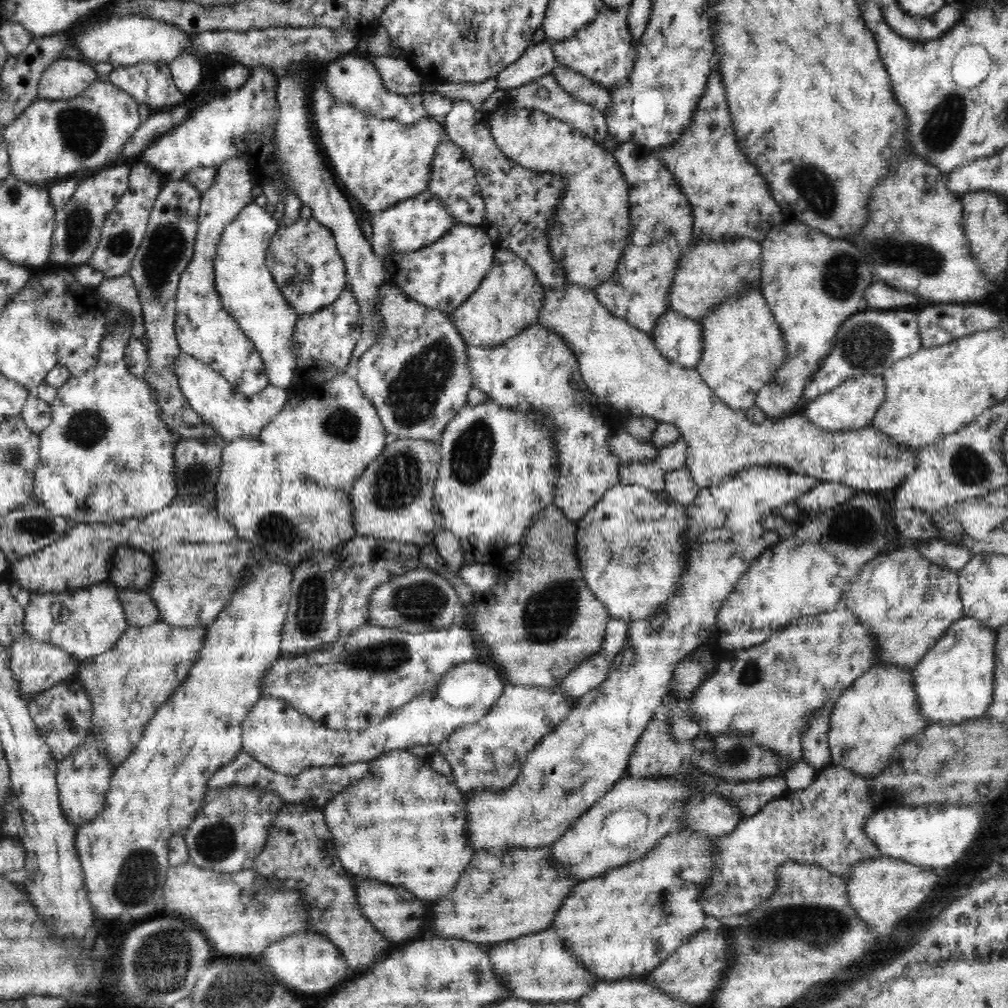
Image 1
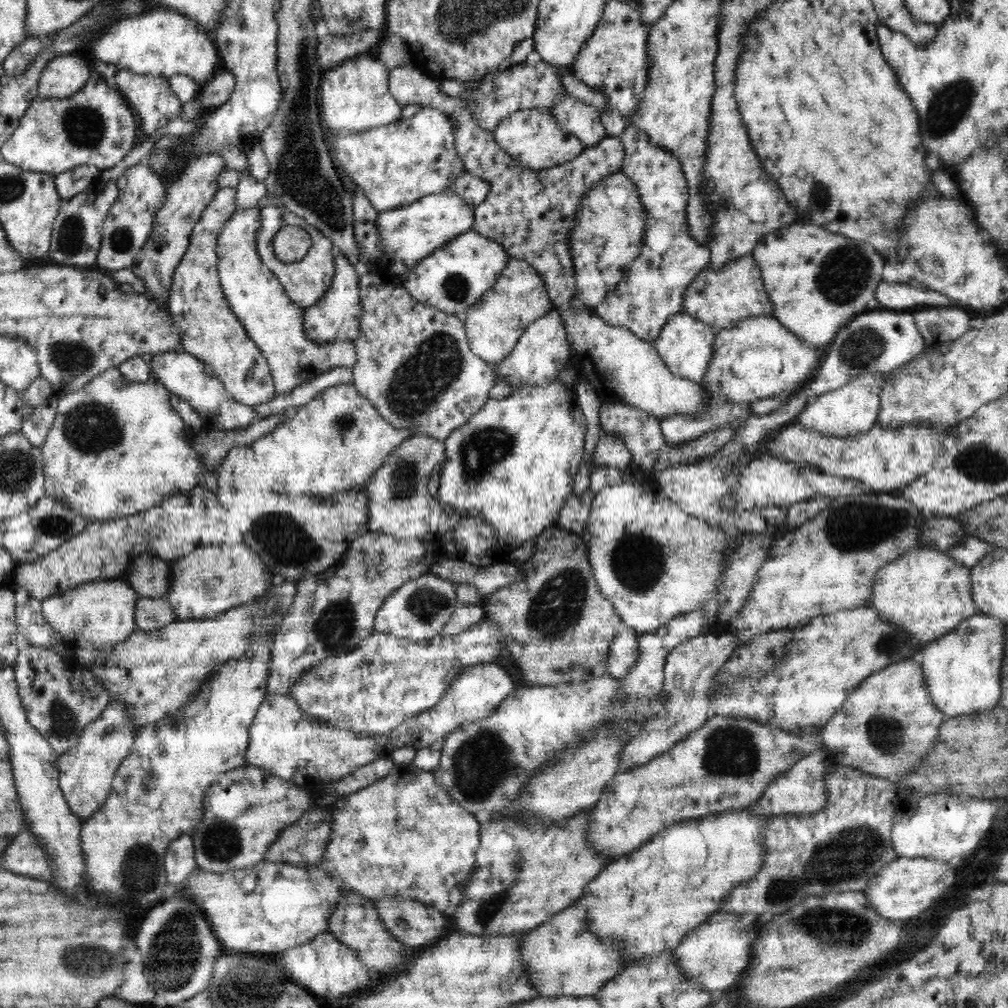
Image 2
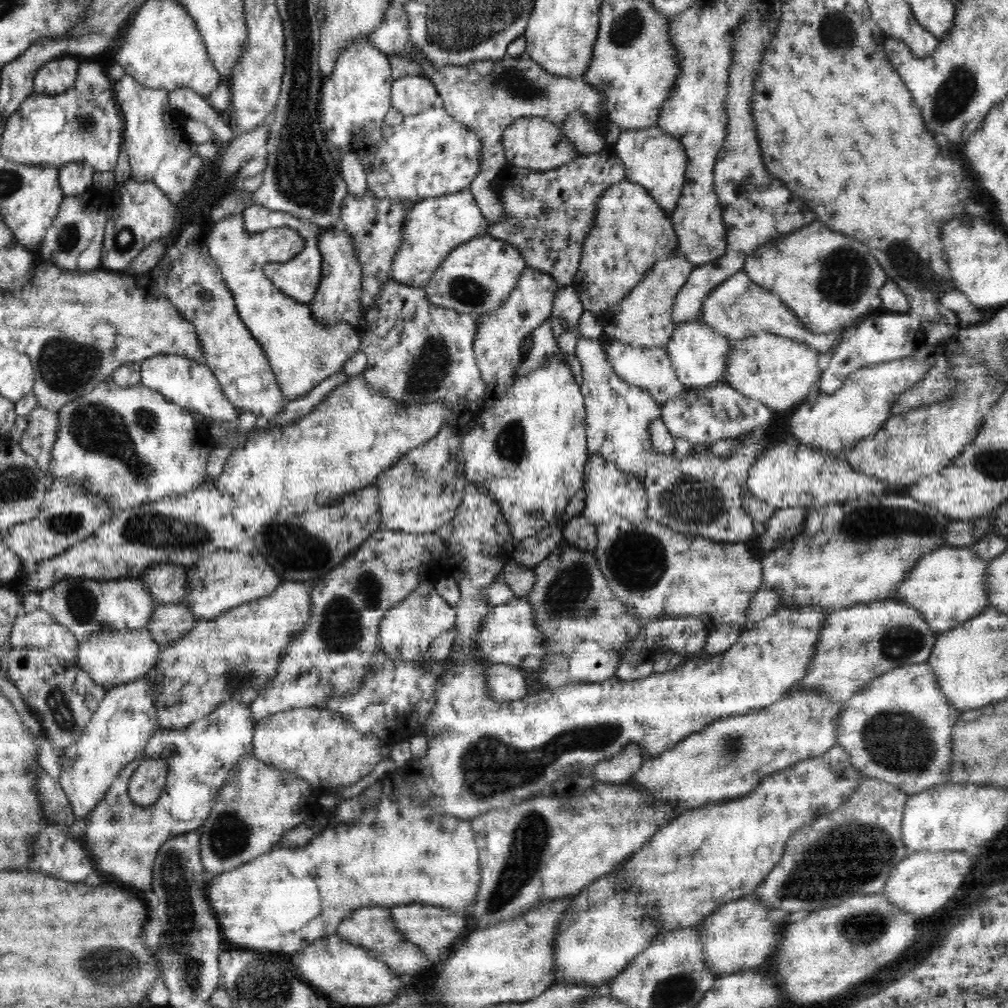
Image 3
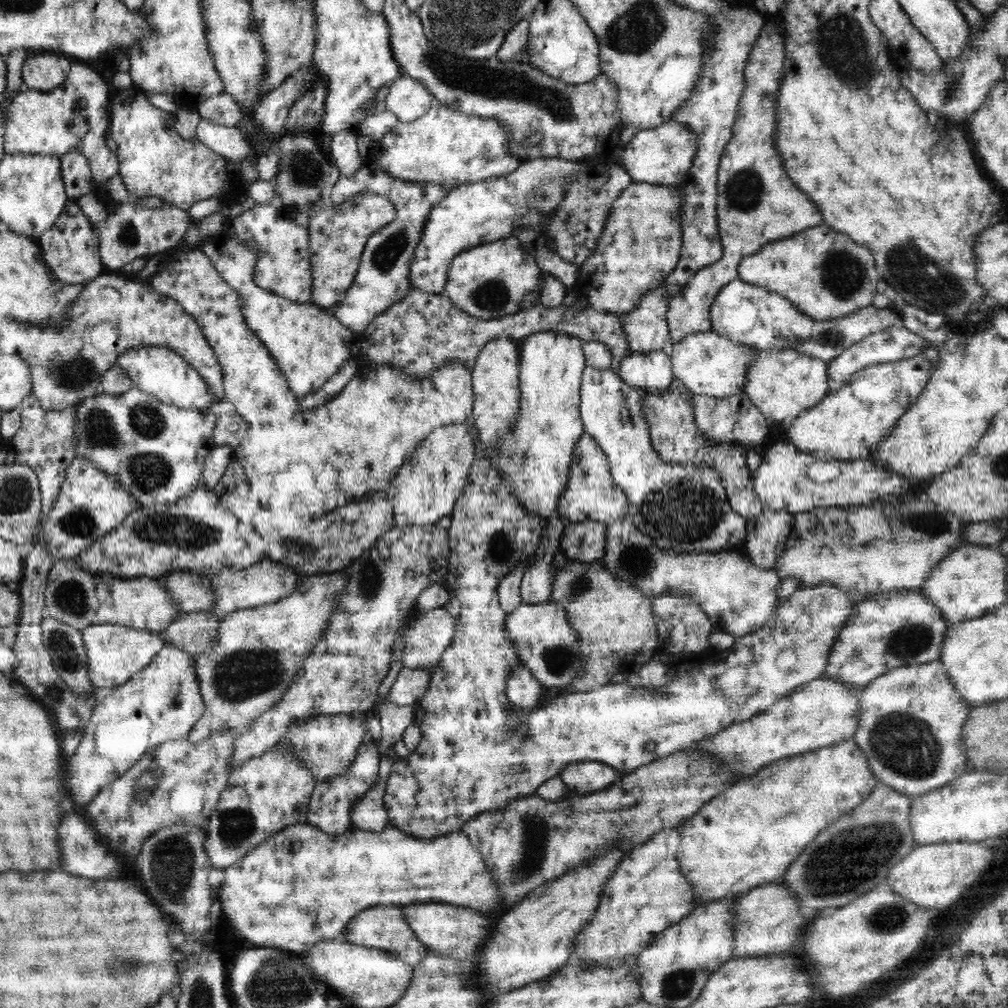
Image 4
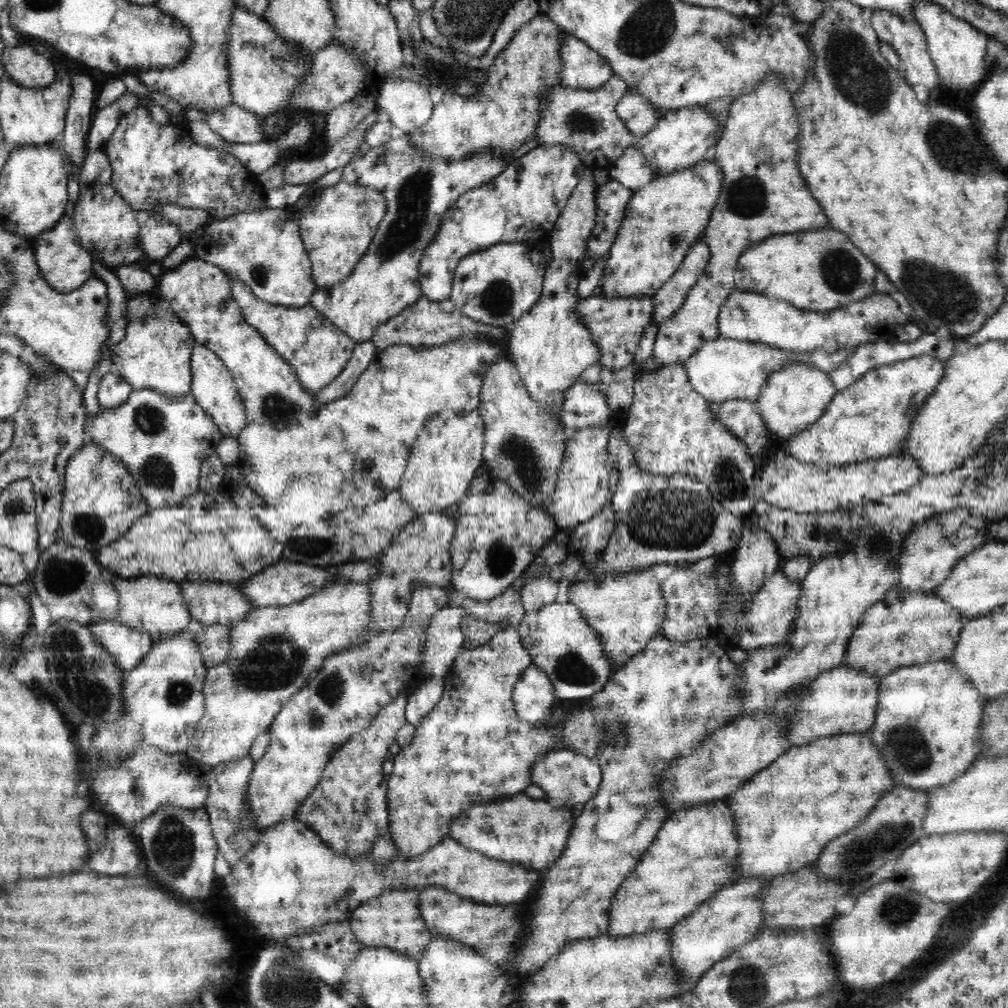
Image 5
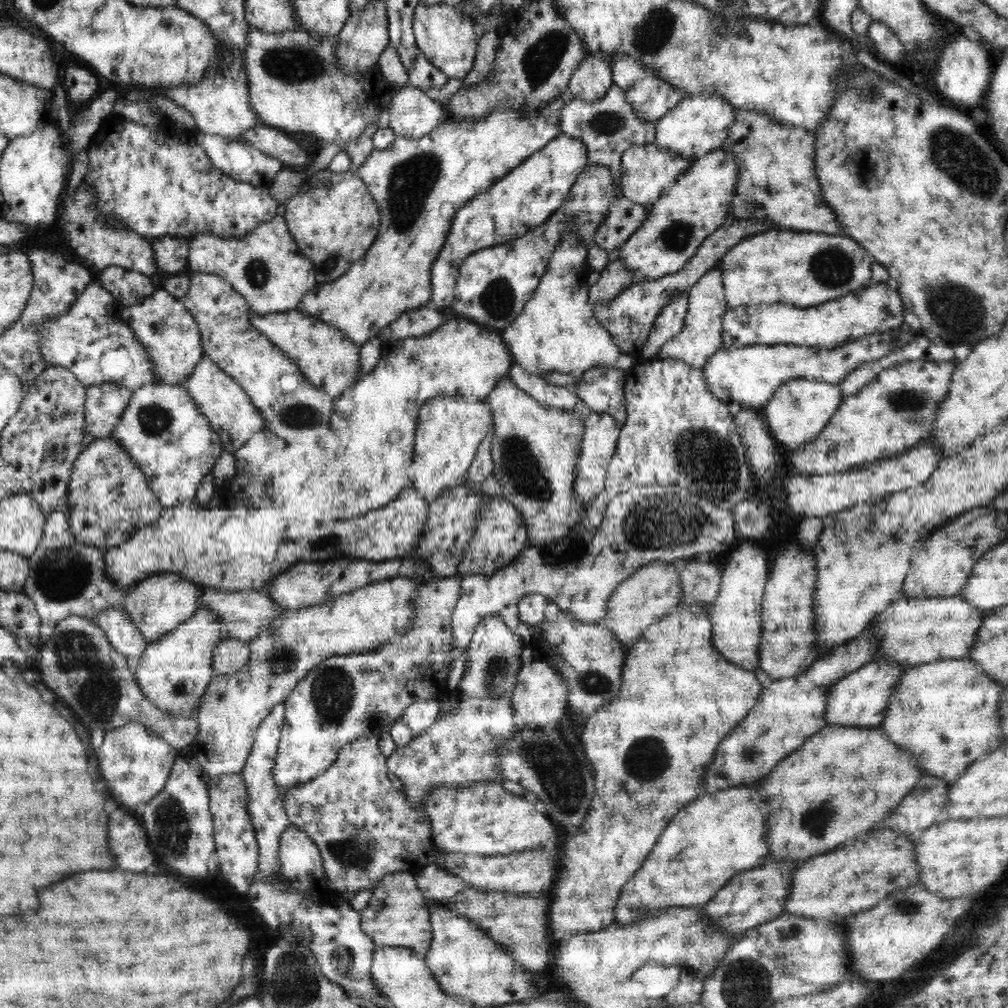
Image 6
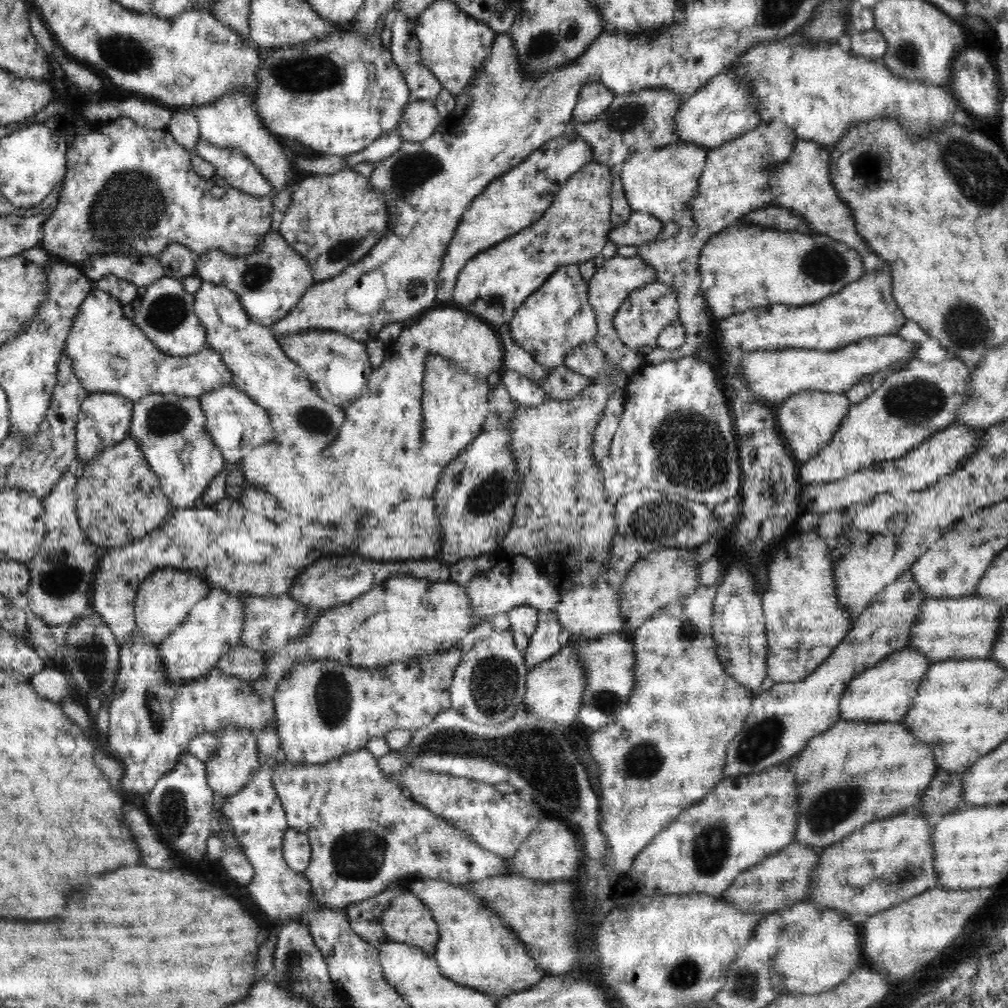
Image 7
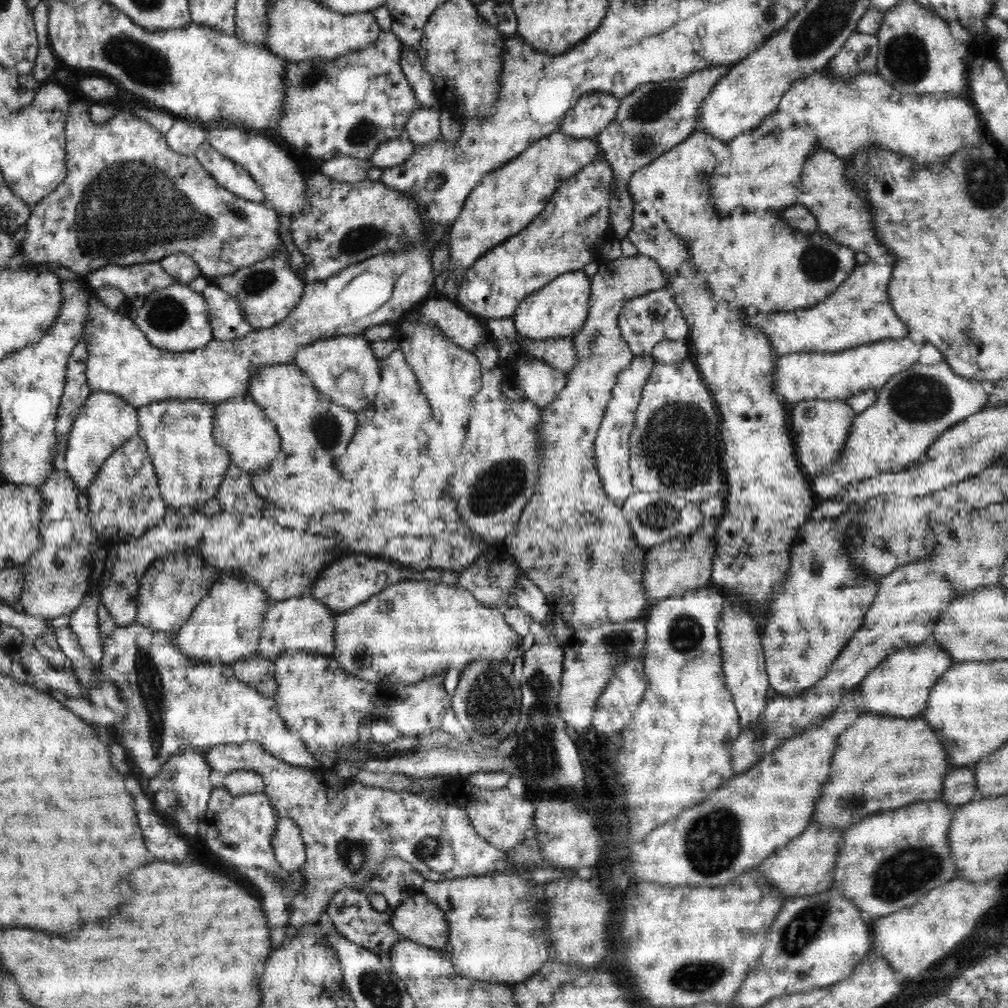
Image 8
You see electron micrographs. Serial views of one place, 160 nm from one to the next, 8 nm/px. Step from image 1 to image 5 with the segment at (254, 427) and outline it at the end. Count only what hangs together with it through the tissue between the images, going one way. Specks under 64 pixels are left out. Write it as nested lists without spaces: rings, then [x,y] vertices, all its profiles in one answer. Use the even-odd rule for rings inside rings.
[[[158,296],[150,317],[134,321],[127,318],[127,321],[124,339],[110,348],[114,370],[133,386],[133,390],[153,388],[168,396],[190,393],[191,356],[195,340],[192,330],[170,307],[170,301]]]

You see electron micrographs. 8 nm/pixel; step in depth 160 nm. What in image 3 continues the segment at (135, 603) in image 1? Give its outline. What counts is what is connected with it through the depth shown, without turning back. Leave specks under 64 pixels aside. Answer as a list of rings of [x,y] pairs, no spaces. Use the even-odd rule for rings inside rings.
[[[158,604],[146,629],[162,649],[167,649],[184,638],[197,622],[198,618],[186,604]]]

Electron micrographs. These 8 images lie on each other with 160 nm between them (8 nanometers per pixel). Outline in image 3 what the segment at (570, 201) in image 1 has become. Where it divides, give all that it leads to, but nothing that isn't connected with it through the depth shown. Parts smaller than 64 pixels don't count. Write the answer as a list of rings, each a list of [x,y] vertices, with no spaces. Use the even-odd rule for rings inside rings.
[[[542,117],[521,118],[514,122],[505,130],[503,145],[508,165],[527,168],[534,172],[549,171],[574,162],[579,157],[574,143],[560,134],[554,123]],[[624,179],[608,187],[597,204],[594,228],[586,237],[582,258],[572,280],[583,303],[583,310],[600,317],[620,308],[626,295],[641,282],[660,259],[679,248],[670,213],[654,200],[641,184]]]

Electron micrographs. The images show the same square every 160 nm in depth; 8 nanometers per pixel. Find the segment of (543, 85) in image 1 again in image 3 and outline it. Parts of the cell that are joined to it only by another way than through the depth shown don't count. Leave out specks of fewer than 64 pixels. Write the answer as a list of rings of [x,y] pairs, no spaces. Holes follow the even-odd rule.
[[[582,113],[569,116],[564,126],[565,136],[574,143],[579,156],[597,155],[608,147],[605,136],[588,123]]]

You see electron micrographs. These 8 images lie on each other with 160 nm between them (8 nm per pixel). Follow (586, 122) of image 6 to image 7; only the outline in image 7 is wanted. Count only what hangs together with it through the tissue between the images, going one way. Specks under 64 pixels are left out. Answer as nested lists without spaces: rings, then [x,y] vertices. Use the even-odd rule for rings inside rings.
[[[644,88],[639,92],[628,95],[616,95],[609,109],[600,115],[593,123],[576,123],[571,121],[570,127],[592,147],[594,161],[609,166],[612,173],[611,187],[611,225],[617,229],[627,223],[633,213],[627,196],[623,190],[621,172],[624,160],[630,156],[630,148],[638,144],[634,132],[652,132],[658,128],[660,118],[660,148],[677,143],[681,140],[675,128],[675,120],[682,103],[691,96],[678,95],[669,88]]]

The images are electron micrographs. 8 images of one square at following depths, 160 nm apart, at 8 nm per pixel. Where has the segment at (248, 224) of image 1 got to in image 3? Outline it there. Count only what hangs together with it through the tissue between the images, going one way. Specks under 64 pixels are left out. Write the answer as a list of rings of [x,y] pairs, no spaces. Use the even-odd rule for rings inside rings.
[[[234,214],[215,223],[207,234],[206,246],[232,291],[239,316],[268,357],[283,392],[283,404],[299,399],[320,382],[344,371],[346,361],[361,347],[356,327],[343,321],[318,323],[308,303],[286,296],[264,275],[265,266],[290,260],[302,250],[303,240],[296,231],[282,227],[249,233],[242,214]]]

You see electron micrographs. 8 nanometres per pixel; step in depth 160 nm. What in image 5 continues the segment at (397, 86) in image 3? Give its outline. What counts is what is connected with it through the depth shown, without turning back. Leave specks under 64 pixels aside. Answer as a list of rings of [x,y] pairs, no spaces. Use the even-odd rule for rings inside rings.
[[[412,79],[385,80],[378,91],[377,106],[386,110],[392,125],[409,135],[430,120],[435,107],[427,87]]]

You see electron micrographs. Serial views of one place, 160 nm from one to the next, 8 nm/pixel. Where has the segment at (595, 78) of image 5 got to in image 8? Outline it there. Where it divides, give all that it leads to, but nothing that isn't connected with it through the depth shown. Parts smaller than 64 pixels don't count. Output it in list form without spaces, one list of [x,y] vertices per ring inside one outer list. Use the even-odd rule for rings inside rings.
[[[601,91],[583,95],[563,114],[556,131],[575,139],[596,139],[613,123],[621,102]]]

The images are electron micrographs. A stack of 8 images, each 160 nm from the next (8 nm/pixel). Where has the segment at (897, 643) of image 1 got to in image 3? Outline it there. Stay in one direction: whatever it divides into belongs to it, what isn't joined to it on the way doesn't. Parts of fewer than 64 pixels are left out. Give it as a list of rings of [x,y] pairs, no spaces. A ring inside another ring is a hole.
[[[942,546],[916,563],[898,588],[898,598],[917,608],[934,632],[956,628],[990,606],[989,562],[978,556],[973,547]]]

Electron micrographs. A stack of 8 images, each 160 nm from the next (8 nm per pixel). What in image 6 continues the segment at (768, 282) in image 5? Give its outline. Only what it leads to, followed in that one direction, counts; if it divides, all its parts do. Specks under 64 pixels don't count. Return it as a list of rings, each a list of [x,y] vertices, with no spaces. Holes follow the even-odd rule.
[[[770,228],[760,234],[738,240],[715,265],[720,269],[724,283],[724,299],[728,310],[744,306],[781,302],[802,309],[838,299],[846,292],[865,287],[871,282],[872,258],[854,240],[842,236],[826,236],[819,232],[790,232],[784,228]]]

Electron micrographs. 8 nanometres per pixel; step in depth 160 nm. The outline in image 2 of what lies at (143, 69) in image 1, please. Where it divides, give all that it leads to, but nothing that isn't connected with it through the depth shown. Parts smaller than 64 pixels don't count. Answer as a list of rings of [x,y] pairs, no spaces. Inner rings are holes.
[[[128,69],[118,70],[115,78],[115,88],[117,88],[123,99],[128,103],[134,114],[140,117],[140,130],[142,136],[138,141],[145,140],[154,132],[158,132],[160,128],[164,128],[166,124],[173,121],[179,116],[179,112],[183,106],[180,100],[173,94],[169,78],[152,75],[138,75]]]

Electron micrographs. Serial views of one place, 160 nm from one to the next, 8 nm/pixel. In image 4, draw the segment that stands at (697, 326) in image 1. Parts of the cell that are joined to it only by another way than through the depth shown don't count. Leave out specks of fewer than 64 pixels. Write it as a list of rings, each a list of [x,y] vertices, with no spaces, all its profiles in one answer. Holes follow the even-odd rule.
[[[715,331],[686,336],[682,344],[675,344],[668,350],[673,365],[673,374],[683,382],[693,395],[706,395],[714,398],[734,396],[745,390],[748,376],[758,362],[758,350],[728,337],[719,336]]]

